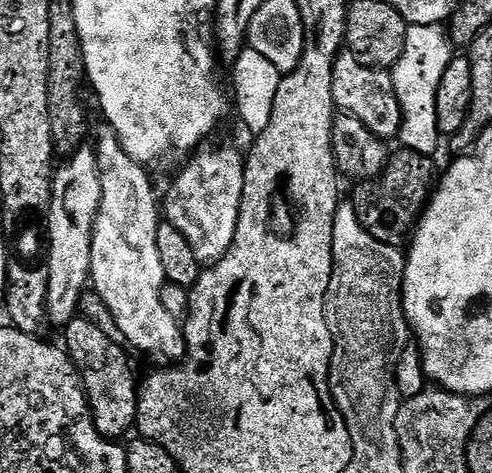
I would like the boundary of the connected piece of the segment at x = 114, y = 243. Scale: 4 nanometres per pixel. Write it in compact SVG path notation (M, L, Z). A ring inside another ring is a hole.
M101 126L97 132L97 165L99 166L99 182L101 183L101 205L97 211L97 221L93 224L93 245L91 246L91 288L103 298L107 309L115 318L115 325L122 340L141 352L150 352L153 356L185 355L185 337L178 317L167 314L163 307L161 288L167 283L162 259L159 258L156 242L159 225L159 196L153 193L153 184L149 181L146 165L135 162L127 150L119 142L112 128Z

